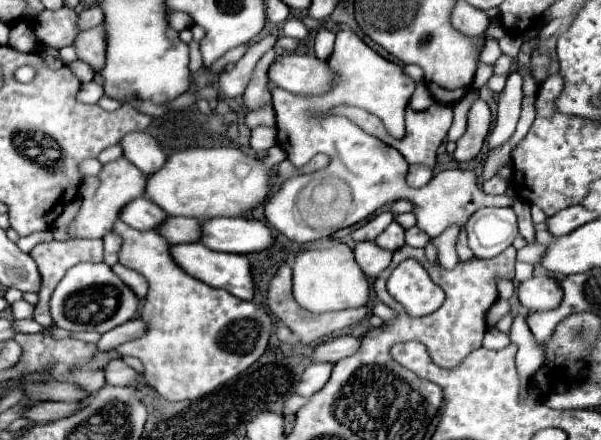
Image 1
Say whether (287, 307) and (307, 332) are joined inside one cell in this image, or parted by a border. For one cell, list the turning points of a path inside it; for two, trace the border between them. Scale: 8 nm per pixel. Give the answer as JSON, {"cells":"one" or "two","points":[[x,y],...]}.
{"cells":"one","points":[[297,318]]}

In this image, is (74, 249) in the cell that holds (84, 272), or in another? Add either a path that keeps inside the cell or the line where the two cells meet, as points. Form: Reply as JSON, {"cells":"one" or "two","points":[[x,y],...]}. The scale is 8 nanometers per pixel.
{"cells":"two","points":[[53,326],[53,319],[49,310],[50,297],[58,283],[64,278],[64,275],[78,263],[103,262]]}

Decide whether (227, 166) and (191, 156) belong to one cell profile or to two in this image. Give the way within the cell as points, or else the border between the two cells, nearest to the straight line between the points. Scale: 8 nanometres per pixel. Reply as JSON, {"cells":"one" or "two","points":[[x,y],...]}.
{"cells":"one","points":[[209,158]]}

